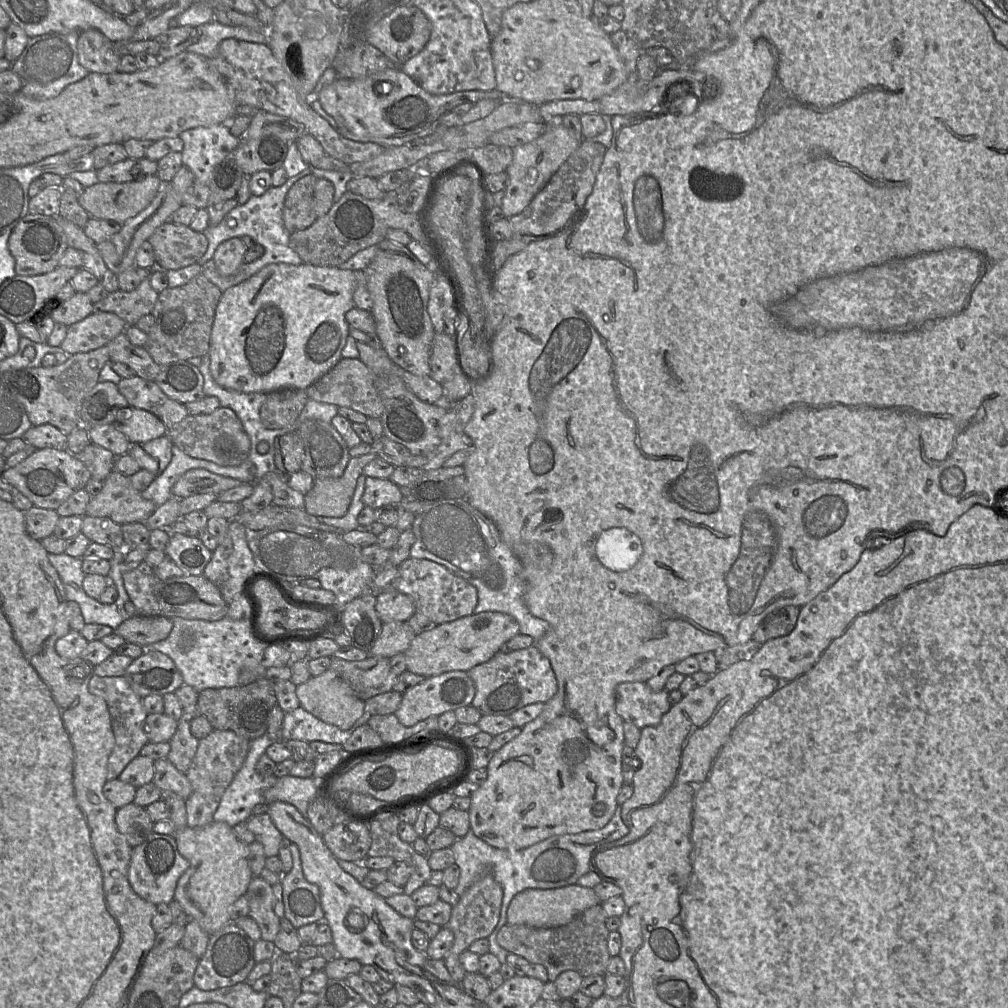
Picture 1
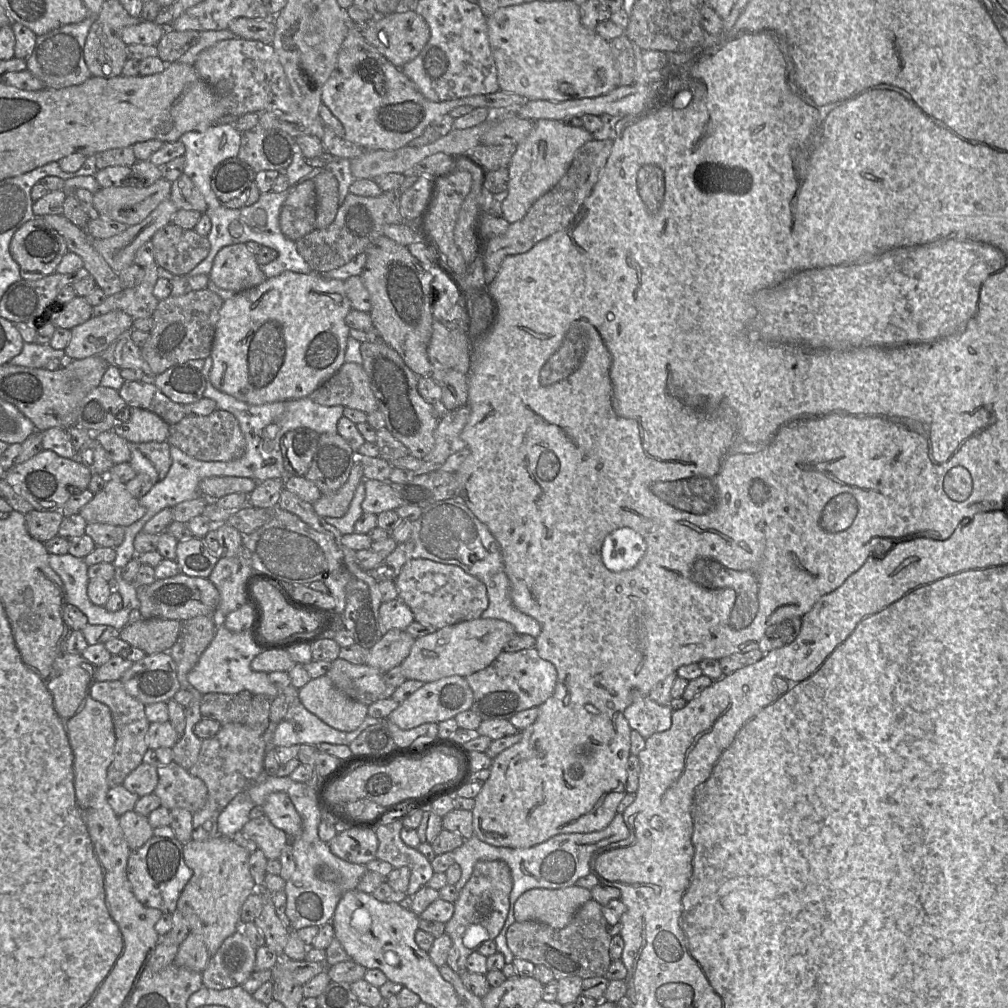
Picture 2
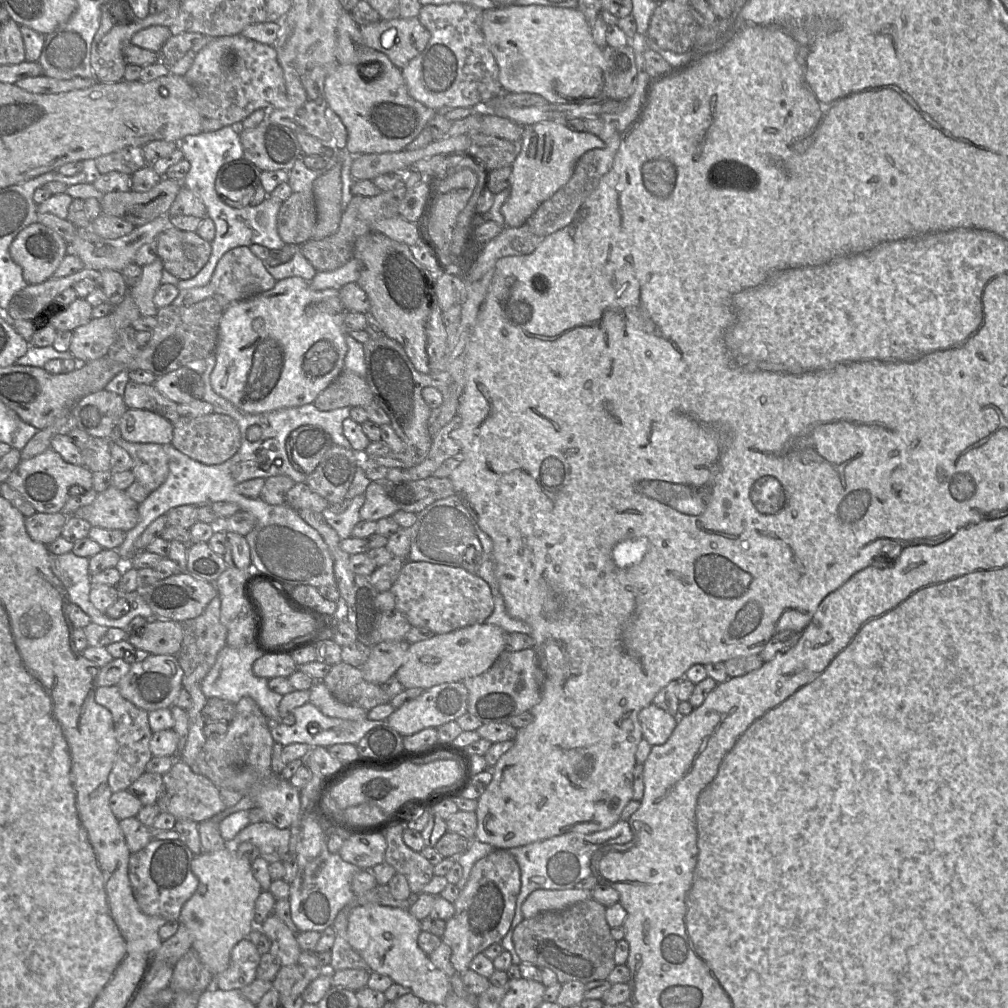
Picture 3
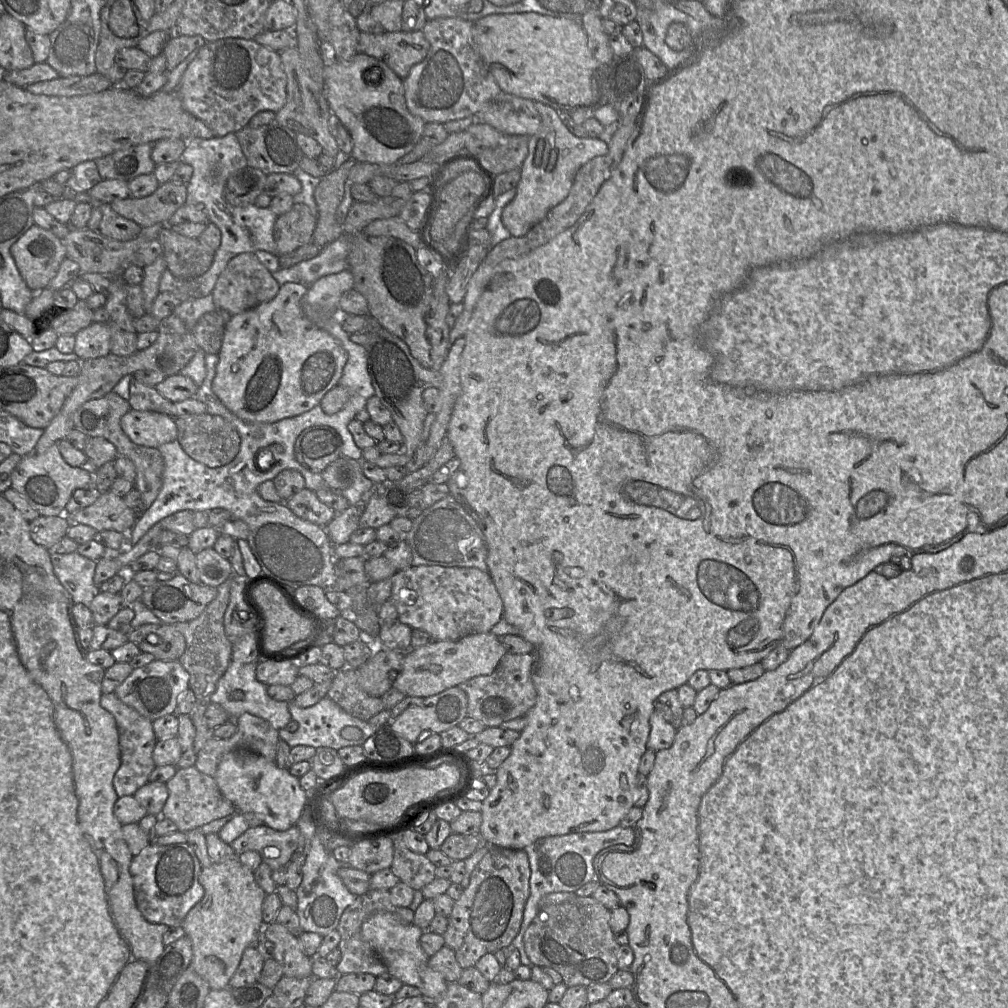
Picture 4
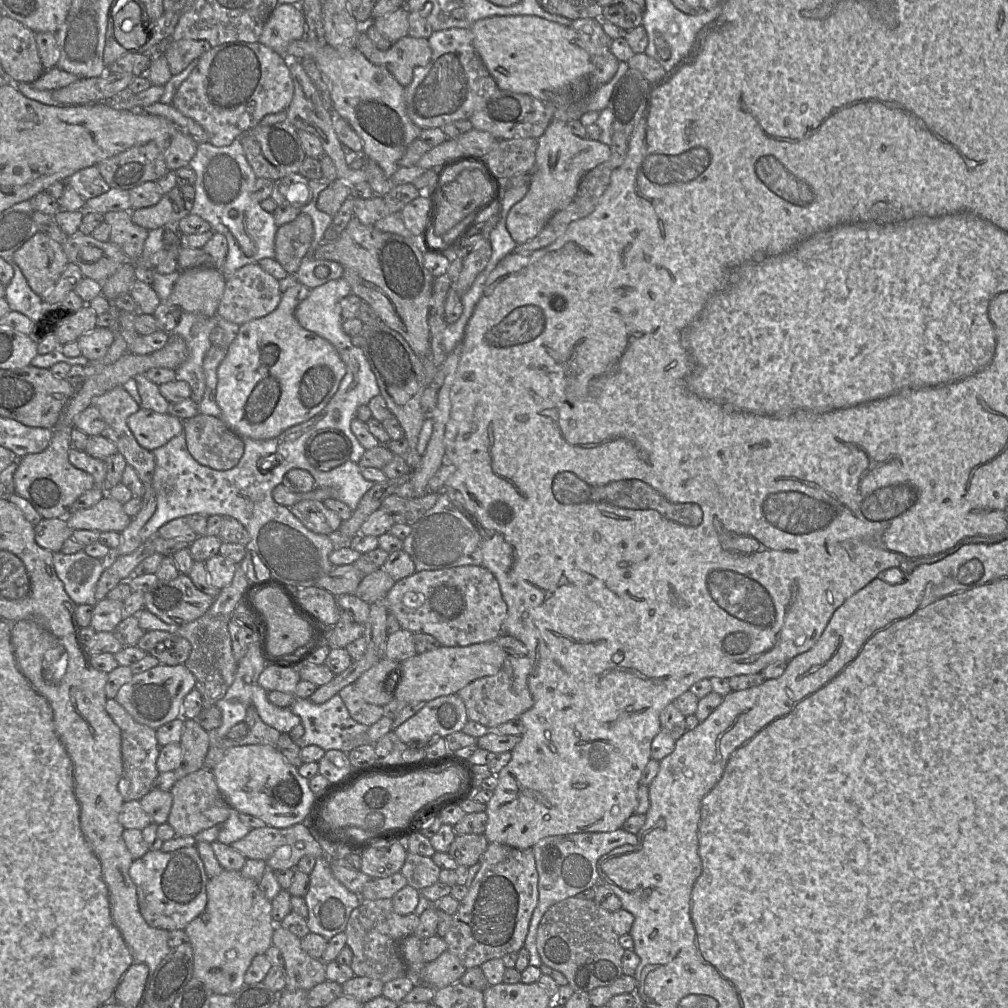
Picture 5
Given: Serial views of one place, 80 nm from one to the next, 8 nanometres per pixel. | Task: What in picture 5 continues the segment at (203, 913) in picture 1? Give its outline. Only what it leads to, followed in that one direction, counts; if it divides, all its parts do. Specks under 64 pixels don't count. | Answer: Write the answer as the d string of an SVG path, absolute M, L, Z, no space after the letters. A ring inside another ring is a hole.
M223 870L220 875L208 880L206 890L205 910L184 929L193 948L193 976L214 994L233 995L244 985L245 973L253 958L265 954L272 945L275 924L271 916L271 901L261 892L257 882L243 876L240 871Z

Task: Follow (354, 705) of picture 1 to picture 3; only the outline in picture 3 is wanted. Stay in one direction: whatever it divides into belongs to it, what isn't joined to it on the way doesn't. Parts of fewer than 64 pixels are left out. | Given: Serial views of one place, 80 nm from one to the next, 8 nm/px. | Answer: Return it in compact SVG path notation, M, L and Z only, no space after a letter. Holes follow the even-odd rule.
M315 681L309 692L309 702L326 716L352 721L368 719L366 710L337 700L323 681Z

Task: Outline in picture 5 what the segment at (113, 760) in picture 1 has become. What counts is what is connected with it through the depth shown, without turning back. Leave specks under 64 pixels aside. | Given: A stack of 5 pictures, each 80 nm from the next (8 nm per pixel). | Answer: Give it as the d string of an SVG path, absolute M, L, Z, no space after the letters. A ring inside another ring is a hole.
M107 699L105 709L114 723L119 727L121 733L121 756L123 772L118 782L118 790L124 802L140 800L152 788L159 771L156 761L159 756L160 746L154 729L136 722L132 716L116 701Z

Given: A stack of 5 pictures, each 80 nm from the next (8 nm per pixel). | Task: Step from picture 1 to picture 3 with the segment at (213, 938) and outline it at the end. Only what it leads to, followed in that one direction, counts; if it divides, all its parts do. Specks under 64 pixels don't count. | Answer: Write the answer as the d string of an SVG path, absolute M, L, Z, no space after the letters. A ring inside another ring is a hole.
M242 939L232 949L228 968L213 977L213 986L220 990L243 988L256 979L260 958L254 944Z

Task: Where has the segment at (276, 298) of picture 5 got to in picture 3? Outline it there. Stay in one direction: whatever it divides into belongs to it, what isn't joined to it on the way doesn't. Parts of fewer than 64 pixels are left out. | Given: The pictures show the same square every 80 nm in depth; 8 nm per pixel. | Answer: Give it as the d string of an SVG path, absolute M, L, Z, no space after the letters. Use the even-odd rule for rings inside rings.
M240 246L220 258L209 284L217 295L233 303L268 291L275 283L264 262L249 247Z

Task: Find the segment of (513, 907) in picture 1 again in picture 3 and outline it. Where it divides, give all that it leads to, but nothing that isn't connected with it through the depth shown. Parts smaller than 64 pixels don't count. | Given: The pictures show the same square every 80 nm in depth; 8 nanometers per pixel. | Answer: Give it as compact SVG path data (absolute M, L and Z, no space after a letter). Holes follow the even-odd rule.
M537 889L530 893L522 905L524 919L541 912L560 910L577 902L590 899L591 891L586 889Z

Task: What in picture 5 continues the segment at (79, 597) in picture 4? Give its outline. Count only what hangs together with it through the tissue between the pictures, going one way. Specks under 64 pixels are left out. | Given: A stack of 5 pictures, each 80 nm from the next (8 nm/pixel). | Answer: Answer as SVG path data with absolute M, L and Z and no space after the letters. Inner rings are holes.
M83 550L74 554L53 553L53 564L68 596L76 605L94 606L97 582L106 563L87 555Z

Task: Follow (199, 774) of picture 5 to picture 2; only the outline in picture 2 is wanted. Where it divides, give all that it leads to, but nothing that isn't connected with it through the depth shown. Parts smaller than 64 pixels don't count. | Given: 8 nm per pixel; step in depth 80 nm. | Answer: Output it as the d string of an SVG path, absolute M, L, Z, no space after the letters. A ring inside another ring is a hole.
M175 762L157 768L158 784L154 793L160 799L161 806L168 810L174 808L182 808L194 814L201 810L206 802L208 790L205 783L197 777L193 777L190 773Z

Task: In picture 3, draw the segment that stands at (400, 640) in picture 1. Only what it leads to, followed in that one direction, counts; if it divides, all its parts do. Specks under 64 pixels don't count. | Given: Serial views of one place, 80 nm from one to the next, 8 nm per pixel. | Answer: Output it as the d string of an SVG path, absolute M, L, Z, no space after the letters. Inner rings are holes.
M380 641L371 647L367 661L359 668L364 679L381 685L394 676L402 665L407 642Z

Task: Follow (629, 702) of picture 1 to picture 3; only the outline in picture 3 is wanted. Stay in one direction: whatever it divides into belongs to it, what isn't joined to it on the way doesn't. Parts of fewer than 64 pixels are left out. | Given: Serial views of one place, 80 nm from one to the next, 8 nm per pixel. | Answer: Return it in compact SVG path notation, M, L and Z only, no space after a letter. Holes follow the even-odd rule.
M651 703L638 714L643 738L651 746L664 744L674 731L678 718Z

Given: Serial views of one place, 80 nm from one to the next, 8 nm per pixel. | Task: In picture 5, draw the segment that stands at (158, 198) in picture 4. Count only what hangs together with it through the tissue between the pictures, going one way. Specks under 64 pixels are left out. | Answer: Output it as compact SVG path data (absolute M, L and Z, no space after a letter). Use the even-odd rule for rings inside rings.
M176 185L169 193L163 195L156 205L131 209L129 212L135 224L153 230L176 224L190 214L194 199L195 189L192 185Z

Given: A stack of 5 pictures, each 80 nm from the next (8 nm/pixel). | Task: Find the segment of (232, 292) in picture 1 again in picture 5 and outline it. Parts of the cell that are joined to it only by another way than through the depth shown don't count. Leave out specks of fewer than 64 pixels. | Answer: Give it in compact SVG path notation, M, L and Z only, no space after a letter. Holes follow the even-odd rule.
M301 283L281 294L277 308L268 315L239 326L235 339L217 368L216 402L223 421L241 437L267 440L286 429L305 422L319 413L330 401L345 375L345 365L334 346L326 339L304 329L296 320L296 306L310 289Z

